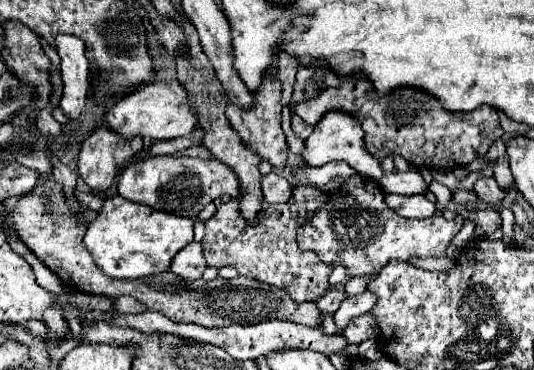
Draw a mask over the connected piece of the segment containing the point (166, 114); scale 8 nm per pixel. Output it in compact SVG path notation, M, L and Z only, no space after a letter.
M159 81L159 83L149 83L137 91L131 91L123 99L119 99L107 111L105 125L111 131L119 133L123 139L143 137L143 139L163 141L191 133L195 127L195 113L187 105L187 91L179 81Z

